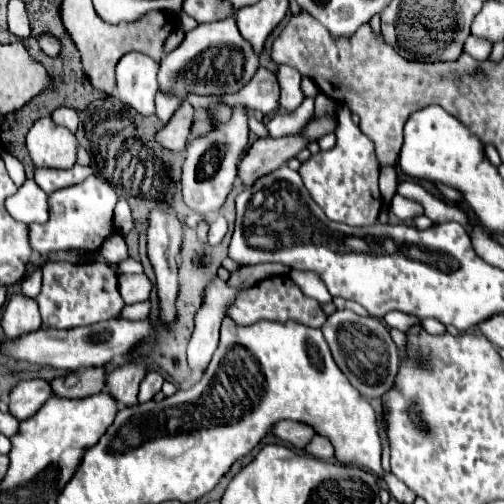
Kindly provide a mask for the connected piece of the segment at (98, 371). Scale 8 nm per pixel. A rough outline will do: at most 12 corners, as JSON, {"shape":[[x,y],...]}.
{"shape":[[81,368],[51,382],[59,398],[87,398],[105,386],[103,368]]}

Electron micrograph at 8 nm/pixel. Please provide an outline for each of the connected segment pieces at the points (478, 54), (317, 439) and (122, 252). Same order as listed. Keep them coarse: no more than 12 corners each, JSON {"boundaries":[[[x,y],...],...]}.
{"boundaries":[[[473,38],[465,42],[465,52],[477,60],[489,58],[491,42]],[[313,436],[305,454],[333,462],[333,446],[323,436]],[[117,232],[99,254],[109,262],[123,262],[129,258],[123,236]]]}

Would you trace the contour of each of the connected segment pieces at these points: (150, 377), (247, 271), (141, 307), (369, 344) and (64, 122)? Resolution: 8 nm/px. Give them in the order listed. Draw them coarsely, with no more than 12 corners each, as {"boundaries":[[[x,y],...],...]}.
{"boundaries":[[[147,372],[139,388],[139,402],[161,392],[163,376]],[[283,264],[243,266],[229,286],[255,286],[267,276],[289,274]],[[151,302],[125,306],[121,316],[127,320],[145,320]],[[337,310],[321,326],[367,400],[393,386],[399,354],[383,320]],[[73,108],[53,110],[53,122],[77,130],[79,118]]]}

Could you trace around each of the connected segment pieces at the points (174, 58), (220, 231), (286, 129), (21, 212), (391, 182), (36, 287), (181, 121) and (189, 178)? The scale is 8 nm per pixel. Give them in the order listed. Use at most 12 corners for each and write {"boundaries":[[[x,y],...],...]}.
{"boundaries":[[[235,16],[199,24],[159,62],[177,96],[233,94],[259,54]],[[219,214],[211,220],[209,244],[217,246],[227,234],[227,220]],[[313,98],[267,122],[271,138],[297,136],[313,120]],[[25,180],[5,200],[23,224],[47,222],[47,194]],[[397,168],[395,172],[381,172],[379,188],[385,204],[397,192]],[[33,272],[23,280],[21,292],[37,298],[41,290],[41,272]],[[181,102],[173,118],[157,130],[167,150],[187,146],[193,112]],[[243,108],[187,146],[185,206],[223,206],[249,134]]]}

